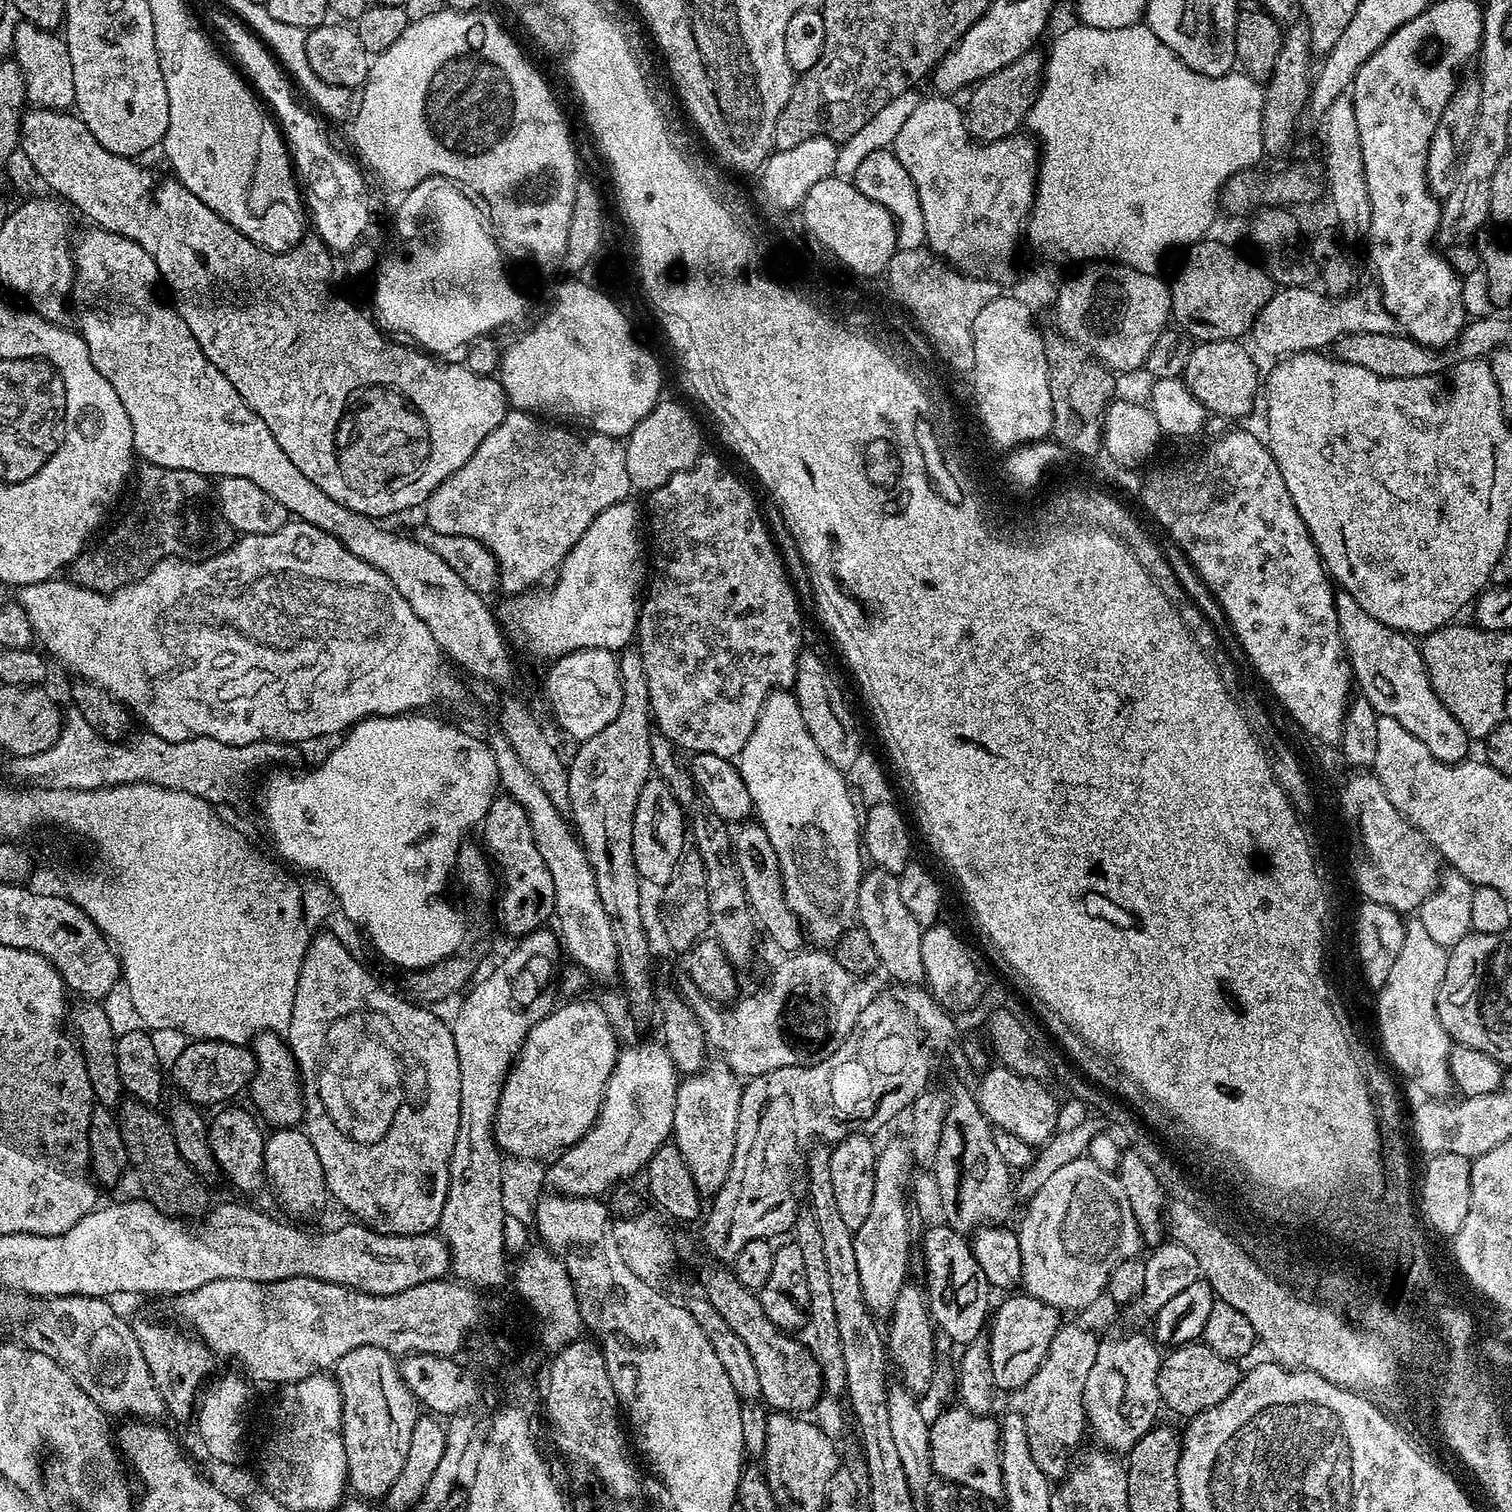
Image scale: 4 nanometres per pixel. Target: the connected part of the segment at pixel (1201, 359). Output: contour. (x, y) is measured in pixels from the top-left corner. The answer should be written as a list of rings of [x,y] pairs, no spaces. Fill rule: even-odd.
[[[1206,340],[1197,343],[1191,349],[1188,361],[1185,364],[1182,379],[1184,384],[1198,398],[1198,402],[1204,404],[1205,409],[1213,417],[1227,418],[1229,421],[1236,420],[1239,416],[1248,416],[1252,412],[1252,407],[1256,404],[1256,391],[1262,388],[1262,372],[1256,369],[1256,364],[1252,361],[1252,356],[1243,348],[1240,340]]]

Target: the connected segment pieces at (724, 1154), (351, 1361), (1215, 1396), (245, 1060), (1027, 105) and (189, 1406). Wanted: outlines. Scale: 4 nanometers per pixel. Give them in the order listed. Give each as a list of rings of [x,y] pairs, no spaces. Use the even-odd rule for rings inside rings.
[[[709,1063],[679,1081],[671,1133],[694,1178],[696,1189],[702,1194],[714,1194],[726,1182],[738,1130],[741,1077],[731,1072],[727,1064],[715,1063]]]
[[[358,1346],[334,1366],[342,1402],[342,1442],[348,1467],[348,1488],[357,1497],[387,1497],[394,1478],[402,1474],[410,1434],[418,1415],[416,1396],[400,1377],[397,1357],[378,1346]],[[417,1408],[417,1409],[416,1409]]]
[[[1203,1342],[1181,1344],[1163,1357],[1158,1370],[1158,1394],[1163,1407],[1177,1412],[1183,1418],[1191,1418],[1218,1406],[1238,1386],[1242,1368],[1235,1360],[1222,1358],[1212,1347]]]
[[[193,1039],[185,1046],[178,1060],[170,1065],[170,1076],[171,1072],[183,1099],[197,1106],[220,1106],[251,1085],[252,1075],[256,1072],[256,1056],[251,1047],[243,1044],[231,1044],[225,1040]]]
[[[1037,51],[1025,53],[1010,65],[988,75],[977,83],[969,93],[968,104],[965,103],[965,120],[968,132],[973,139],[981,143],[992,143],[1002,137],[1015,135],[1023,122],[1027,119],[1028,112],[1036,101],[1040,86],[1043,83],[1044,58]]]
[[[140,1320],[132,1324],[132,1329],[138,1338],[142,1358],[146,1358],[150,1378],[158,1394],[162,1394],[162,1402],[167,1415],[169,1417],[172,1415],[176,1420],[191,1421],[198,1404],[198,1397],[209,1379],[208,1371],[212,1368],[214,1354],[204,1345],[203,1340],[171,1323],[168,1324],[155,1324],[152,1320]]]

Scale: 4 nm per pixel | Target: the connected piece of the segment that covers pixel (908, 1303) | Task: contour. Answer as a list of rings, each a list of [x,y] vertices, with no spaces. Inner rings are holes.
[[[912,1282],[905,1283],[899,1291],[898,1298],[888,1318],[890,1328],[886,1330],[886,1352],[891,1365],[896,1368],[899,1381],[908,1392],[922,1396],[934,1380],[934,1364],[936,1362],[935,1323],[928,1310],[927,1297]]]

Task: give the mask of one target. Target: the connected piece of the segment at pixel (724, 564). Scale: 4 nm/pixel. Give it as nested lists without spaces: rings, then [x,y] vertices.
[[[701,455],[692,468],[676,473],[647,497],[646,528],[652,531],[650,544],[650,579],[646,584],[646,595],[640,606],[640,621],[636,624],[635,639],[640,640],[638,651],[642,666],[646,670],[646,686],[650,686],[650,706],[655,727],[677,749],[688,754],[716,754],[726,760],[739,757],[742,746],[750,738],[758,722],[765,698],[773,690],[788,690],[796,683],[796,667],[804,644],[804,620],[800,617],[800,604],[796,601],[796,592],[788,581],[788,572],[776,553],[776,544],[760,517],[760,508],[752,497],[752,492],[719,460],[716,456]]]

